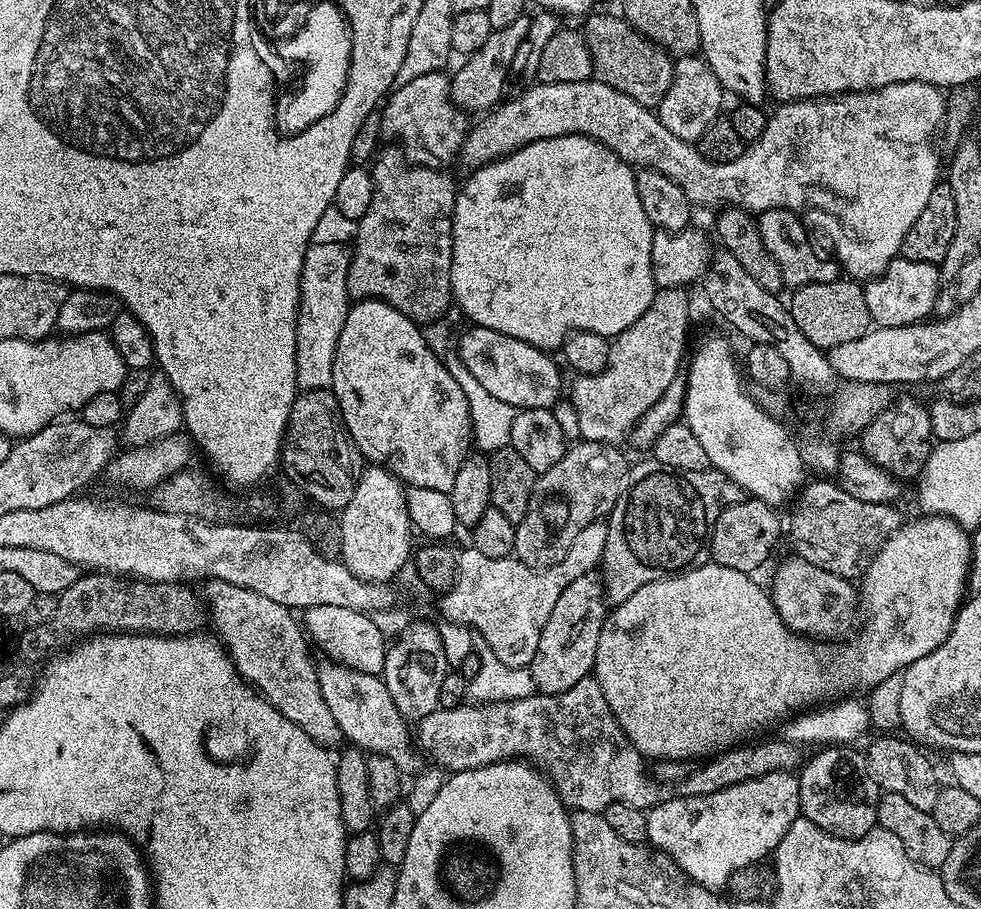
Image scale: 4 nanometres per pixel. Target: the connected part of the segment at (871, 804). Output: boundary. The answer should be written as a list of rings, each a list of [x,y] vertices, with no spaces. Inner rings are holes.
[[[852,746],[821,747],[817,756],[809,760],[807,757],[798,772],[802,815],[814,822],[814,826],[843,840],[857,840],[877,827],[876,807],[882,795],[882,789],[870,778],[865,753],[854,749]]]

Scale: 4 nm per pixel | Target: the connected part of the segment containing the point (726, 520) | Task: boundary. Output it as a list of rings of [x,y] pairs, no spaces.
[[[745,498],[737,504],[729,504],[721,507],[718,518],[712,527],[712,539],[710,541],[710,560],[713,564],[730,566],[730,570],[738,570],[749,574],[755,573],[755,568],[760,568],[768,560],[768,555],[776,548],[780,536],[782,540],[782,520],[780,524],[781,513],[770,507],[766,502]]]

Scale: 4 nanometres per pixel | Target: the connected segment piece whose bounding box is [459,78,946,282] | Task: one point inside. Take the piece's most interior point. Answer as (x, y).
(859, 167)

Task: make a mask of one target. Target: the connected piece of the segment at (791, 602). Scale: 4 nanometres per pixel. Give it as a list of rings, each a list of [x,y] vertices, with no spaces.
[[[792,554],[789,557],[789,560],[781,562],[780,569],[773,574],[770,587],[772,605],[776,607],[784,625],[799,636],[813,641],[836,640],[846,635],[852,628],[852,607],[858,604],[858,592],[853,581],[838,574],[830,574],[830,570],[822,570],[822,566],[814,566],[814,562],[806,562],[801,556]]]

